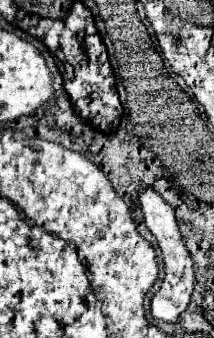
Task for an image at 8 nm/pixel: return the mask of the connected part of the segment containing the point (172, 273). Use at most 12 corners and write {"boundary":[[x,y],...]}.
{"boundary":[[152,188],[140,194],[164,258],[152,316],[178,322],[194,290],[194,262],[174,208]]}

